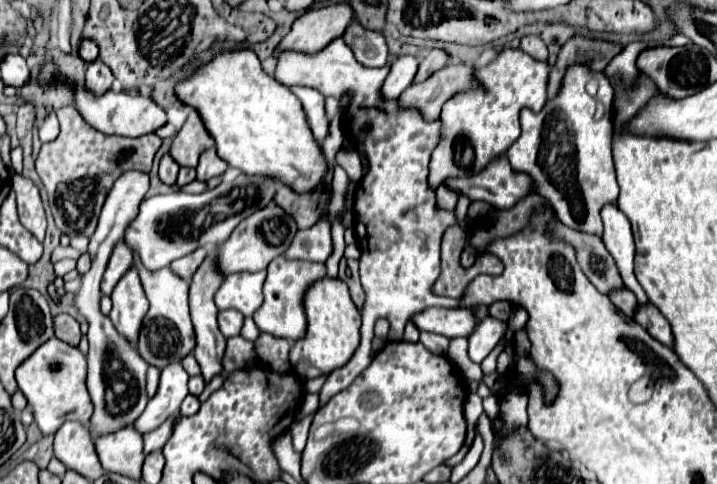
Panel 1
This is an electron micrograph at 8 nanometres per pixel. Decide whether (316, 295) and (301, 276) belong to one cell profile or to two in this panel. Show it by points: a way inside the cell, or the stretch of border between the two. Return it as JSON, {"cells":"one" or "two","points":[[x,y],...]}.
{"cells":"two","points":[[292,341],[304,338],[306,332],[307,321],[303,306],[305,292],[310,285],[313,285],[313,282],[327,275]]}

